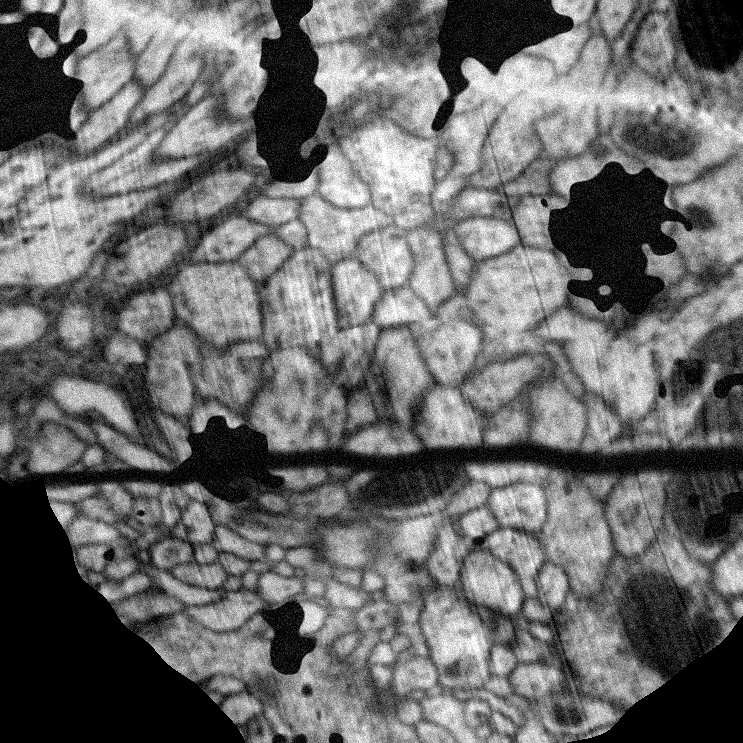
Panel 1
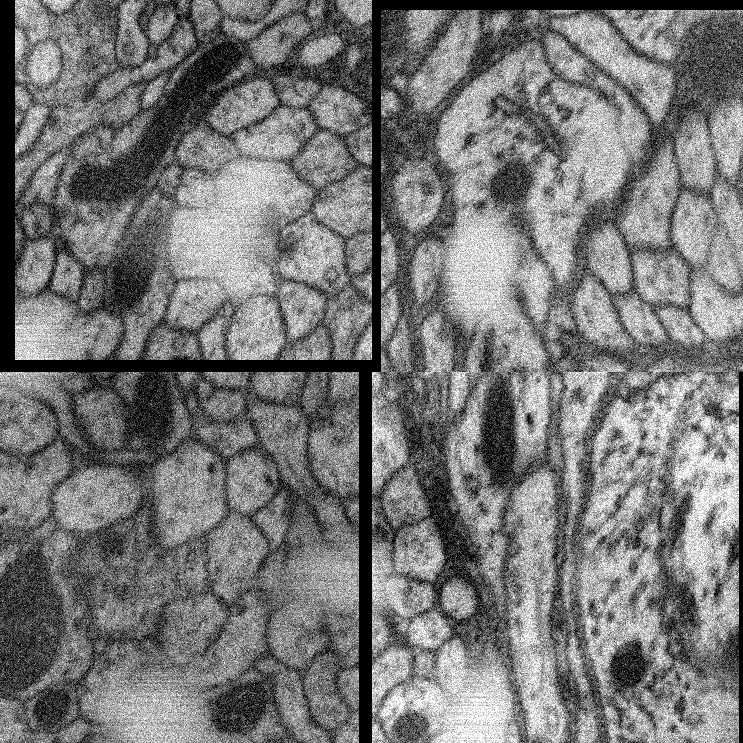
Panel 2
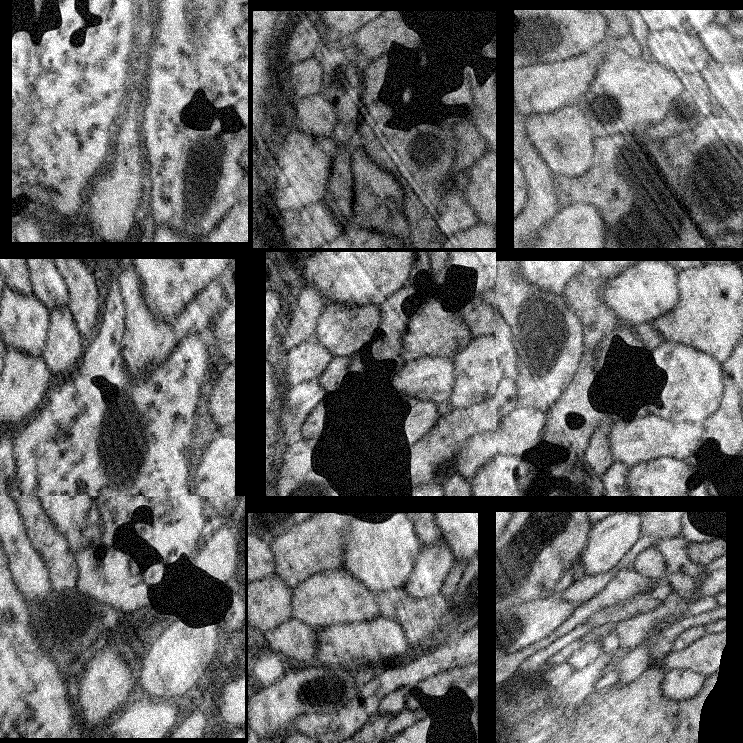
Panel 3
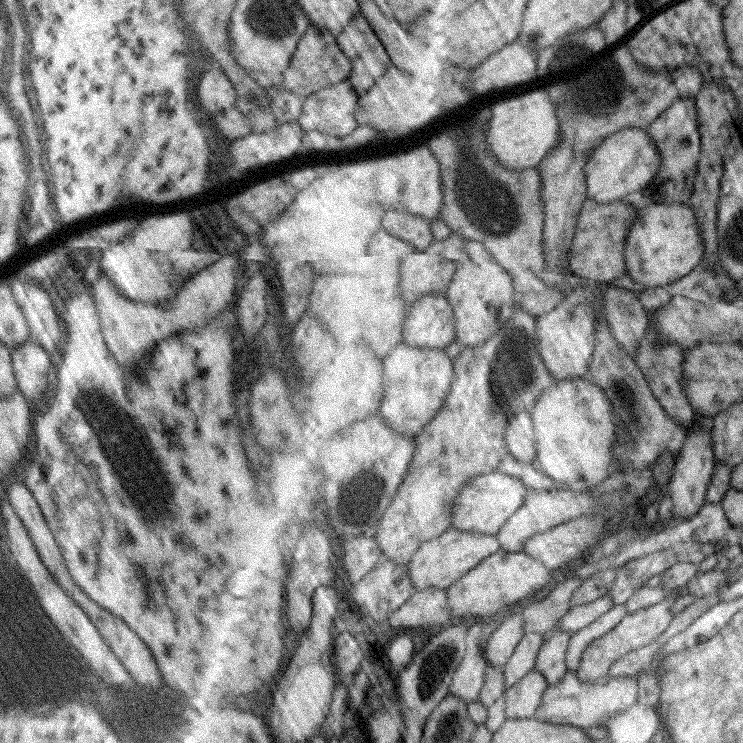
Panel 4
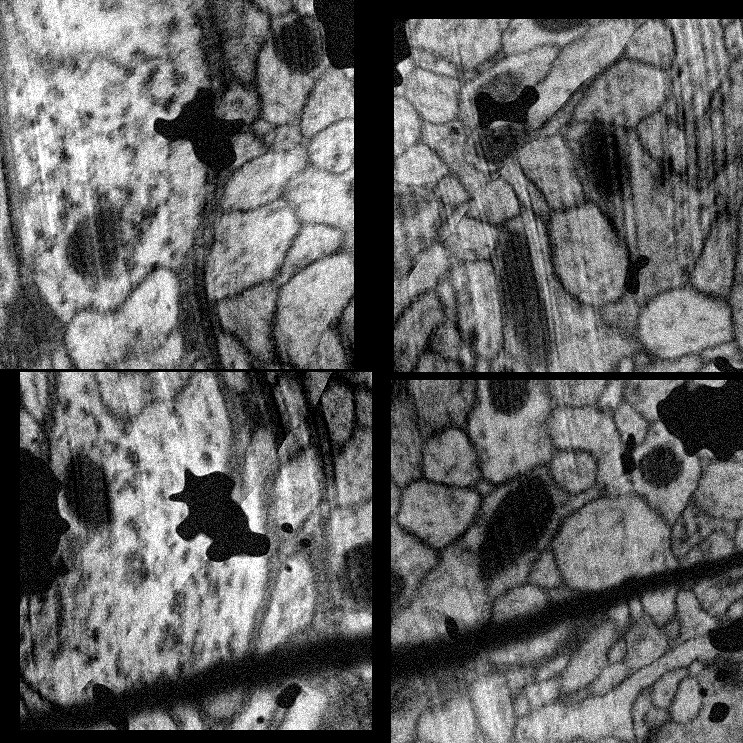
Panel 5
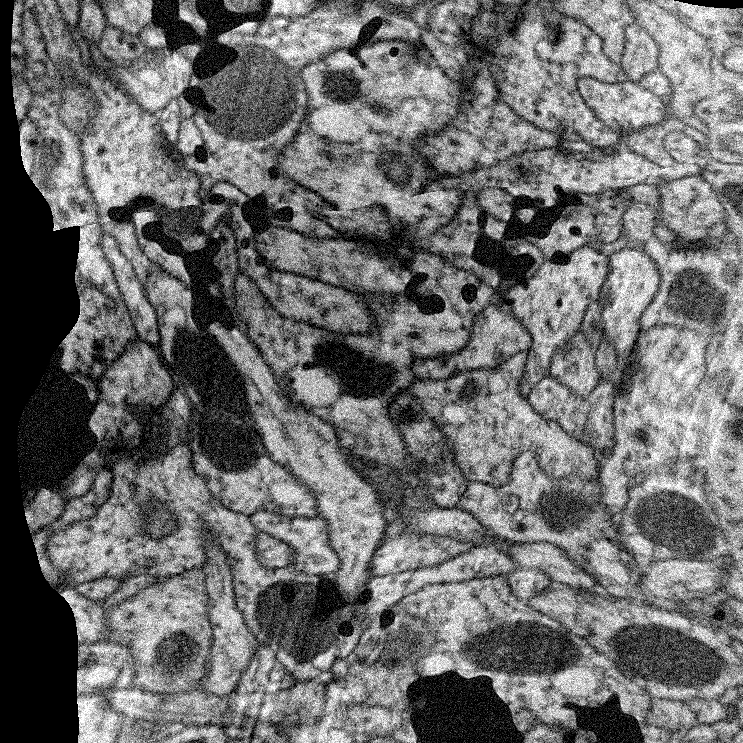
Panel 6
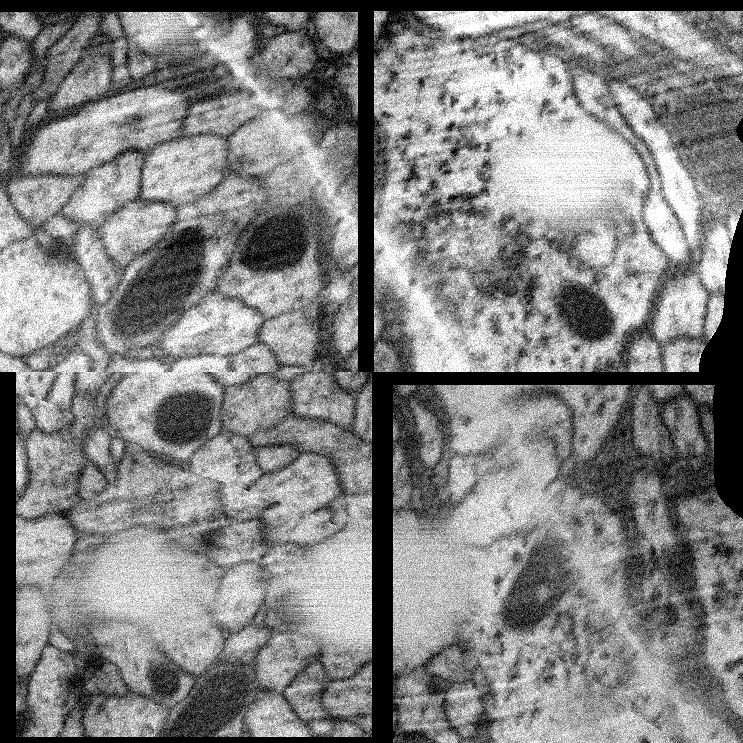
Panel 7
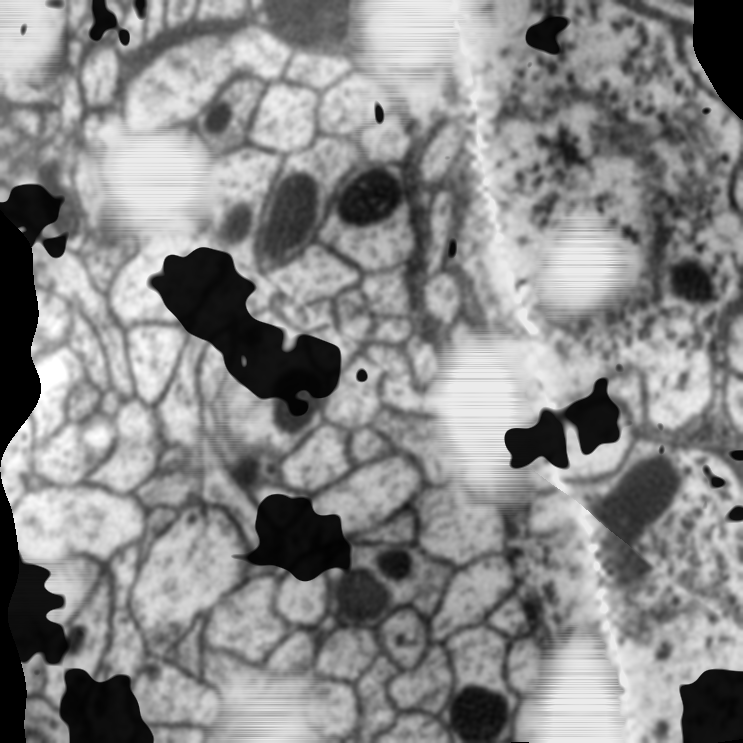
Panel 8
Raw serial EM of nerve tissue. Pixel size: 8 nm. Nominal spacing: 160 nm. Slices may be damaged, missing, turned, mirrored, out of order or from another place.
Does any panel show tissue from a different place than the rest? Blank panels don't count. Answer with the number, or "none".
6

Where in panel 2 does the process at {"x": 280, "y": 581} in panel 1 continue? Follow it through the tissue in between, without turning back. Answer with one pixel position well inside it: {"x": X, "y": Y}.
{"x": 132, "y": 47}

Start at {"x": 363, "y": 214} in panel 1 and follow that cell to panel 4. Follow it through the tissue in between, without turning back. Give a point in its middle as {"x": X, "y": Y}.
{"x": 381, "y": 311}

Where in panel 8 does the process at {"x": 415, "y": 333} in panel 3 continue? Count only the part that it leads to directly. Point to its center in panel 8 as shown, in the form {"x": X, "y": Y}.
{"x": 354, "y": 401}

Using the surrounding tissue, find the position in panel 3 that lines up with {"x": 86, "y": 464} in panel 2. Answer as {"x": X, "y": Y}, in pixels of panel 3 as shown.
{"x": 619, "y": 318}

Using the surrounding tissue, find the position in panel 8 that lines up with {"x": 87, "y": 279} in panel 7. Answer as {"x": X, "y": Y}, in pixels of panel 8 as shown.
{"x": 217, "y": 226}

